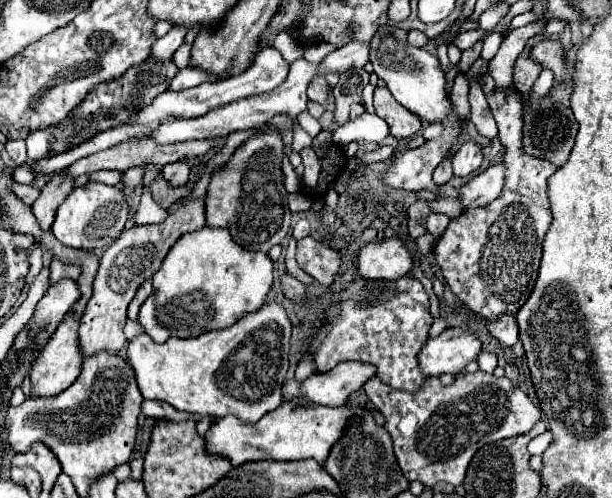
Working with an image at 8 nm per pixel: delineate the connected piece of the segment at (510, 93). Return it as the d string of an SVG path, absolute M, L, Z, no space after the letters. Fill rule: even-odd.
M489 74L481 76L479 84L495 116L499 142L505 148L505 186L501 196L489 206L475 208L453 218L443 236L437 240L433 256L451 292L471 312L491 322L501 314L517 314L533 292L541 264L541 244L551 226L547 180L557 166L521 150L521 94L515 88L499 88Z

